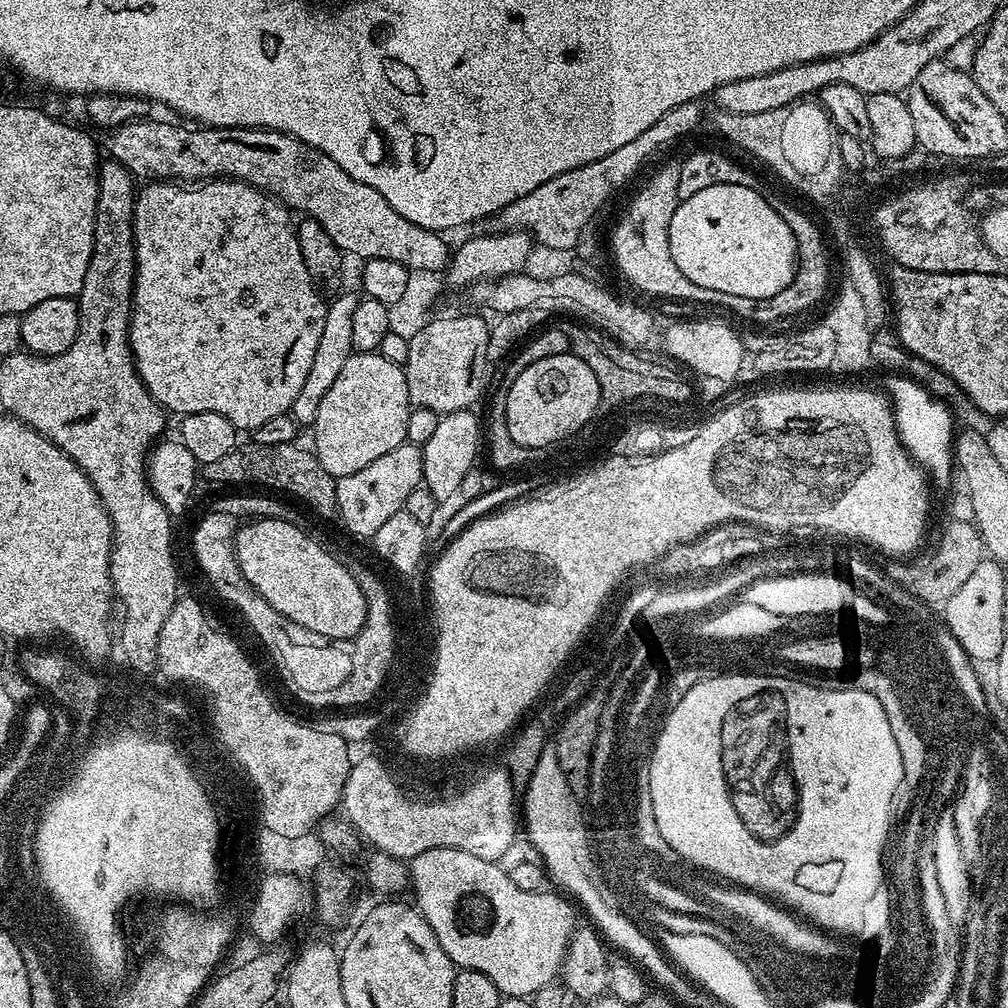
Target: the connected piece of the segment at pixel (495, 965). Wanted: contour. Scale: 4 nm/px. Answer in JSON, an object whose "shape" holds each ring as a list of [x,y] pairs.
{"shape":[[[435,848],[415,856],[410,861],[410,888],[416,891],[415,907],[434,930],[453,965],[460,970],[472,968],[486,974],[501,997],[532,998],[561,975],[568,943],[578,927],[577,909],[563,895],[552,890],[518,890],[497,861],[477,858],[457,848]]]}

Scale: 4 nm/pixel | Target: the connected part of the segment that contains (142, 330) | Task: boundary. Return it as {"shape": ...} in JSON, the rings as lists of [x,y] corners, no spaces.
{"shape":[[[157,180],[144,185],[136,193],[132,219],[136,239],[136,281],[132,287],[128,344],[132,347],[132,359],[146,390],[150,390],[160,407],[169,413],[180,412],[181,417],[203,412],[222,414],[222,418],[226,418],[237,430],[257,428],[269,418],[278,418],[278,414],[288,412],[294,398],[298,398],[298,390],[302,390],[302,385],[306,383],[306,374],[310,374],[310,362],[314,362],[314,350],[318,350],[318,342],[322,342],[322,326],[326,326],[328,309],[326,300],[320,297],[323,296],[321,289],[310,278],[310,270],[306,270],[306,262],[298,246],[293,213],[274,197],[259,192],[241,180],[205,180],[195,186]]]}

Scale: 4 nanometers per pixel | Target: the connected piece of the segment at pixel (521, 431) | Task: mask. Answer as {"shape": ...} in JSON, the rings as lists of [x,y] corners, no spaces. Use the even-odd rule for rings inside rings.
{"shape":[[[570,351],[554,357],[542,358],[534,362],[534,366],[526,366],[526,370],[518,374],[512,381],[512,385],[508,387],[506,398],[506,422],[515,442],[524,447],[544,450],[545,441],[555,440],[557,436],[571,431],[577,424],[584,421],[596,404],[596,386],[602,381],[592,368],[594,367],[589,361]]]}

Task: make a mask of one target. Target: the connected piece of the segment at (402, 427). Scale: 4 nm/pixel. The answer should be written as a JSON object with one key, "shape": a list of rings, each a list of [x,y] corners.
{"shape":[[[379,351],[353,354],[342,366],[334,386],[318,402],[316,420],[310,425],[311,447],[322,470],[334,478],[355,474],[362,466],[370,466],[374,458],[382,458],[394,446],[405,443],[409,411],[403,367],[390,362]]]}

